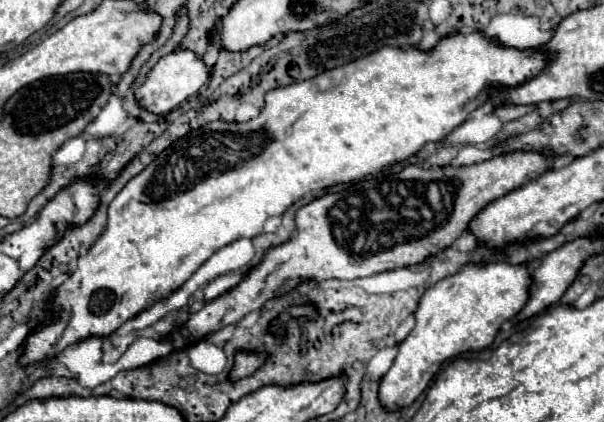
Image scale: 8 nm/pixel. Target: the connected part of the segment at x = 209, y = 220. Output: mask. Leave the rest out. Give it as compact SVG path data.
M457 32L453 36L441 38L439 44L431 50L421 50L421 48L391 48L391 46L383 46L359 60L353 60L351 64L345 64L343 68L333 68L327 72L321 72L319 76L313 76L311 80L303 80L299 84L289 84L289 86L279 86L273 88L265 94L265 108L261 110L261 114L245 124L237 124L237 122L225 122L225 120L217 120L211 124L205 124L203 128L197 128L193 132L189 132L189 136L179 138L177 142L173 142L167 150L163 150L141 174L137 174L133 180L127 182L127 186L115 196L115 200L109 204L107 210L107 226L105 232L99 236L99 240L95 242L95 246L89 248L89 252L85 256L79 256L77 260L77 268L69 274L69 278L57 288L55 298L51 302L51 312L55 312L55 324L51 326L37 326L37 330L33 330L27 340L25 340L25 354L19 358L19 362L23 366L29 364L37 364L45 358L53 358L57 352L61 352L63 348L67 348L69 344L89 338L89 336L109 336L111 332L115 332L123 322L127 322L129 318L133 318L135 314L139 314L141 310L149 308L151 304L155 304L157 300L161 300L163 296L175 292L177 288L181 288L191 274L203 264L207 262L217 250L221 250L223 246L231 244L237 238L255 238L263 232L263 224L267 218L271 216L281 216L293 202L297 202L299 198L303 198L307 192L315 192L315 190L325 190L337 184L347 184L353 180L359 180L367 174L375 174L375 172L383 172L393 168L395 164L415 156L425 144L429 142L439 142L443 140L449 132L453 132L457 126L461 126L467 116L477 110L479 106L483 106L489 100L489 90L497 88L497 90L505 90L505 88L515 88L525 84L527 80L535 78L549 62L549 54L539 48L525 48L525 50L517 50L511 46L503 46L493 42L485 32Z

